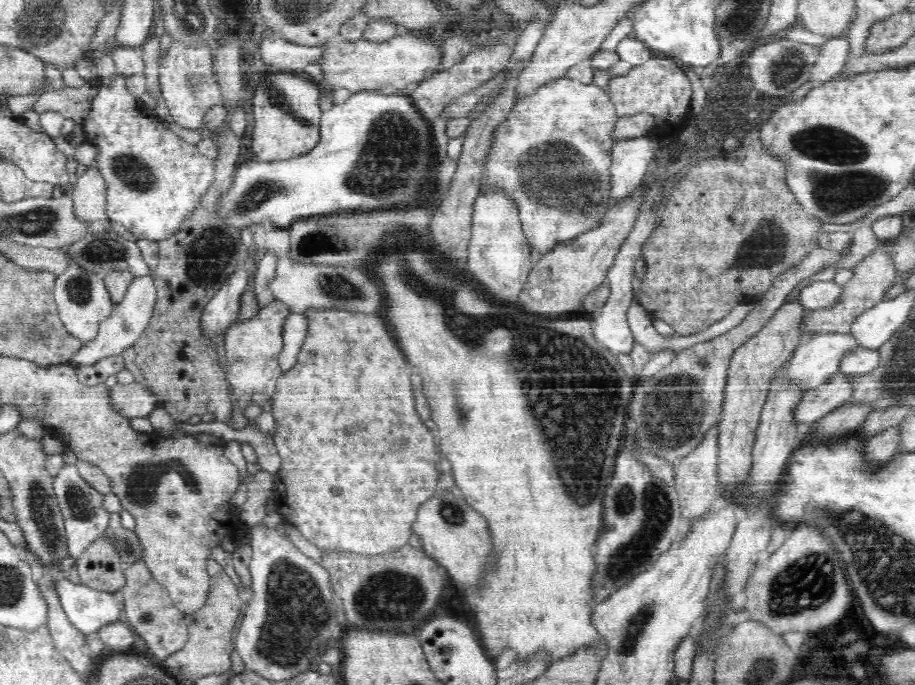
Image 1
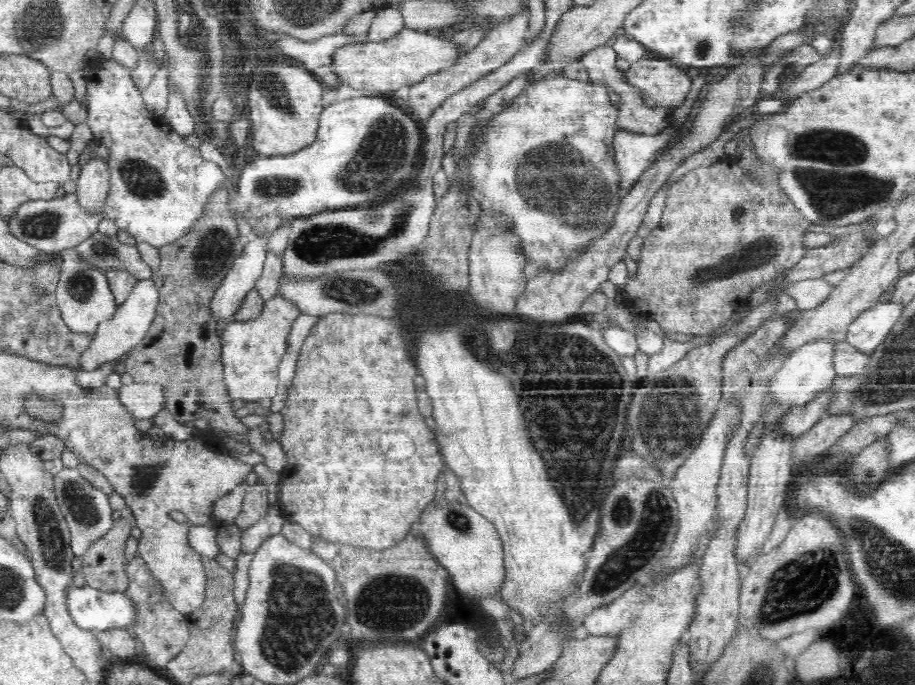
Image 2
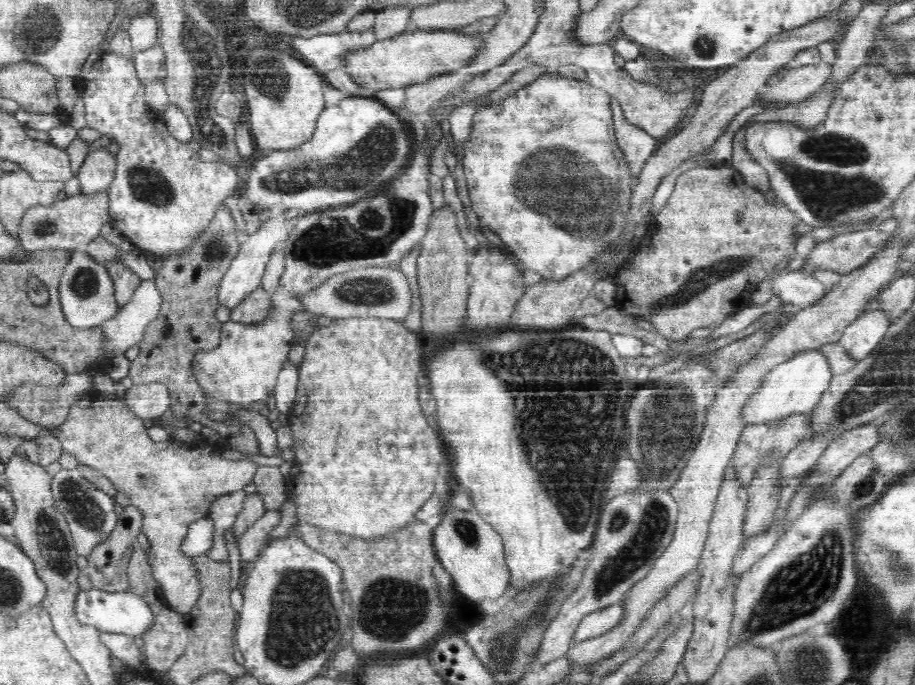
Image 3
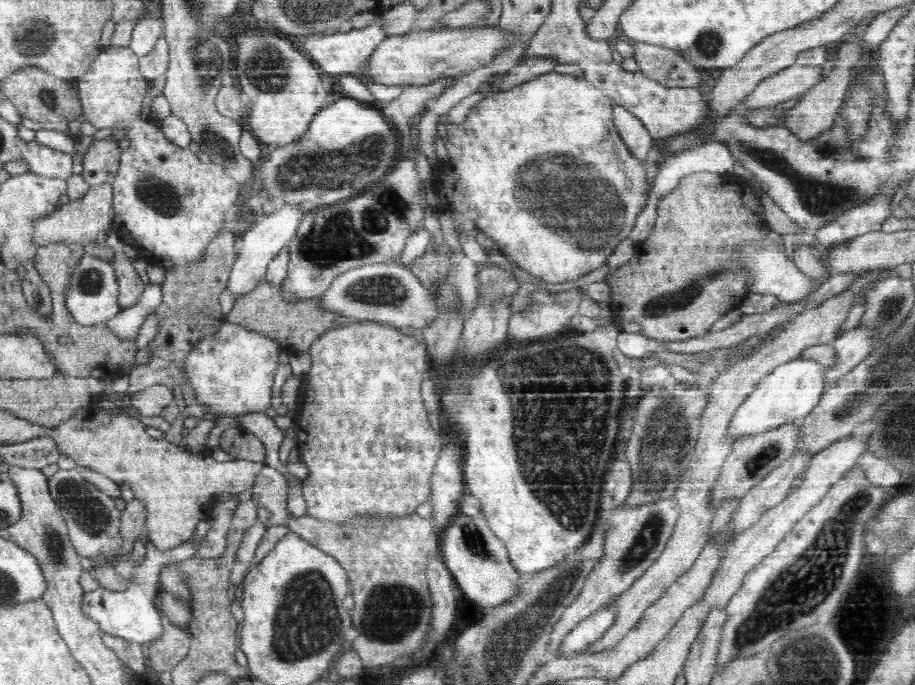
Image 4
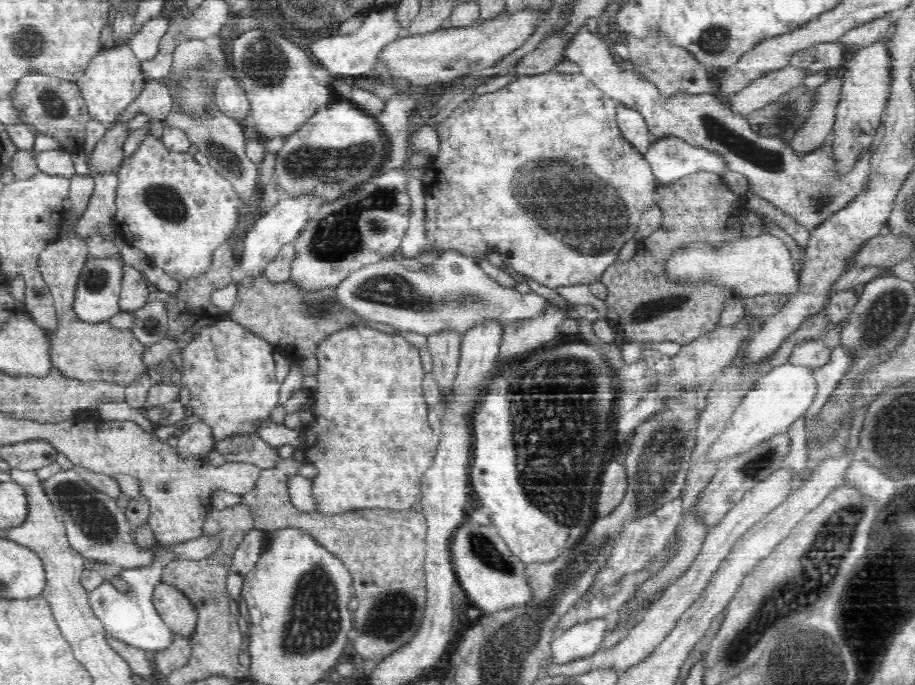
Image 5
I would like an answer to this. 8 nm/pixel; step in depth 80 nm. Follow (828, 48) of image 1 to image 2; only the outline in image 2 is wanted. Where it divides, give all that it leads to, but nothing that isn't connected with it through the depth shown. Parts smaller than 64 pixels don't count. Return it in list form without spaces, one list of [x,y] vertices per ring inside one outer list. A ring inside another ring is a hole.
[[[835,42],[830,54],[806,66],[800,74],[796,74],[796,78],[792,78],[792,82],[788,82],[788,86],[784,86],[781,94],[785,97],[785,102],[791,103],[802,98],[804,94],[814,92],[836,76],[836,68],[838,68],[838,44]]]

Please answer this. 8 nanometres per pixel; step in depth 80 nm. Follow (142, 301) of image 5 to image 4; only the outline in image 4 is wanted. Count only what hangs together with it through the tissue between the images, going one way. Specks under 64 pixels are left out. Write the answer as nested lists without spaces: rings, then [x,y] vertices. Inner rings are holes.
[[[111,229],[108,230],[107,245],[117,250],[112,261],[120,287],[119,305],[122,309],[135,307],[141,301],[142,293],[145,291],[145,283],[130,259],[123,253],[122,247],[125,244]]]

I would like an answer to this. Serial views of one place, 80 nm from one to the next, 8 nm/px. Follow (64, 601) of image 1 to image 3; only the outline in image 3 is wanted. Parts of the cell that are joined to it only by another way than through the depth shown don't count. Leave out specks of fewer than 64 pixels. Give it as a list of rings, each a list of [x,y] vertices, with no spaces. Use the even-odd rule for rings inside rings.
[[[96,588],[80,591],[76,611],[81,622],[98,628],[102,633],[116,633],[132,638],[144,638],[156,624],[155,611],[142,596],[129,588],[124,592],[106,592]]]

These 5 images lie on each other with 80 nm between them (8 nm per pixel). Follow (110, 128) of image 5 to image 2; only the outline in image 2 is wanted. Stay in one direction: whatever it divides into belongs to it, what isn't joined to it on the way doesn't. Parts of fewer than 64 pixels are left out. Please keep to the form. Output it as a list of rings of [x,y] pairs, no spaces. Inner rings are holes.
[[[94,157],[80,169],[77,178],[76,194],[80,204],[88,210],[94,210],[105,204],[111,183],[109,160]]]

